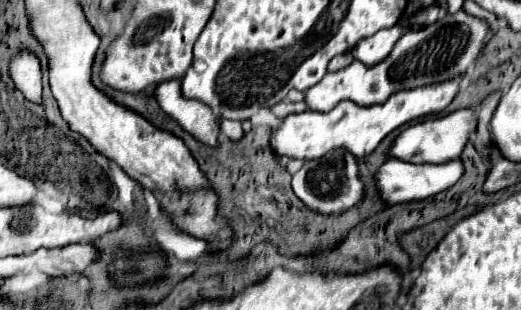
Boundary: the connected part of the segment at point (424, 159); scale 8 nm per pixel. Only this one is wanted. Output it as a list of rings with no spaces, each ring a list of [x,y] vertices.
[[[458,109],[442,117],[420,121],[416,125],[410,125],[398,135],[398,139],[390,149],[390,157],[406,159],[408,163],[446,163],[446,161],[458,159],[470,135],[476,131],[476,125],[478,125],[478,119],[474,117],[472,109]]]

